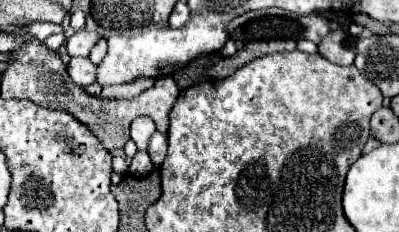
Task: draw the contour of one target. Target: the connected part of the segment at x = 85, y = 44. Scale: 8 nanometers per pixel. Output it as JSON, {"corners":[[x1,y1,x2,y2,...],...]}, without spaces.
{"corners":[[80,30,76,34,72,34,66,42,66,50,70,56,82,56,86,58,92,50,92,46,98,42,100,34,98,32,90,32,90,30]]}

